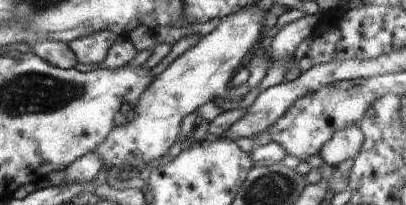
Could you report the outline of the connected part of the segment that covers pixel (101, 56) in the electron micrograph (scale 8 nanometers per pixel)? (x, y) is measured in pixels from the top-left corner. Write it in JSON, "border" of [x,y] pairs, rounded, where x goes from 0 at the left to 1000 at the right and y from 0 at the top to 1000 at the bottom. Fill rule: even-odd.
{"border":[[[246,146],[232,166],[187,185],[170,205],[167,234],[182,254],[190,302],[212,312],[212,322],[232,322],[256,298],[266,268],[266,244],[286,205],[291,176],[271,146]]]}

